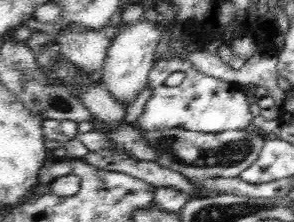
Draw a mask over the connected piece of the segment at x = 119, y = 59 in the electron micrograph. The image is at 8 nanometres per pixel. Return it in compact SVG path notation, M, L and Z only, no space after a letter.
M145 18L140 24L125 28L113 38L107 50L107 58L100 73L100 80L107 93L121 106L131 105L144 92L148 82L148 72L155 62L153 50L160 38L161 33L157 29L157 24L148 24Z

